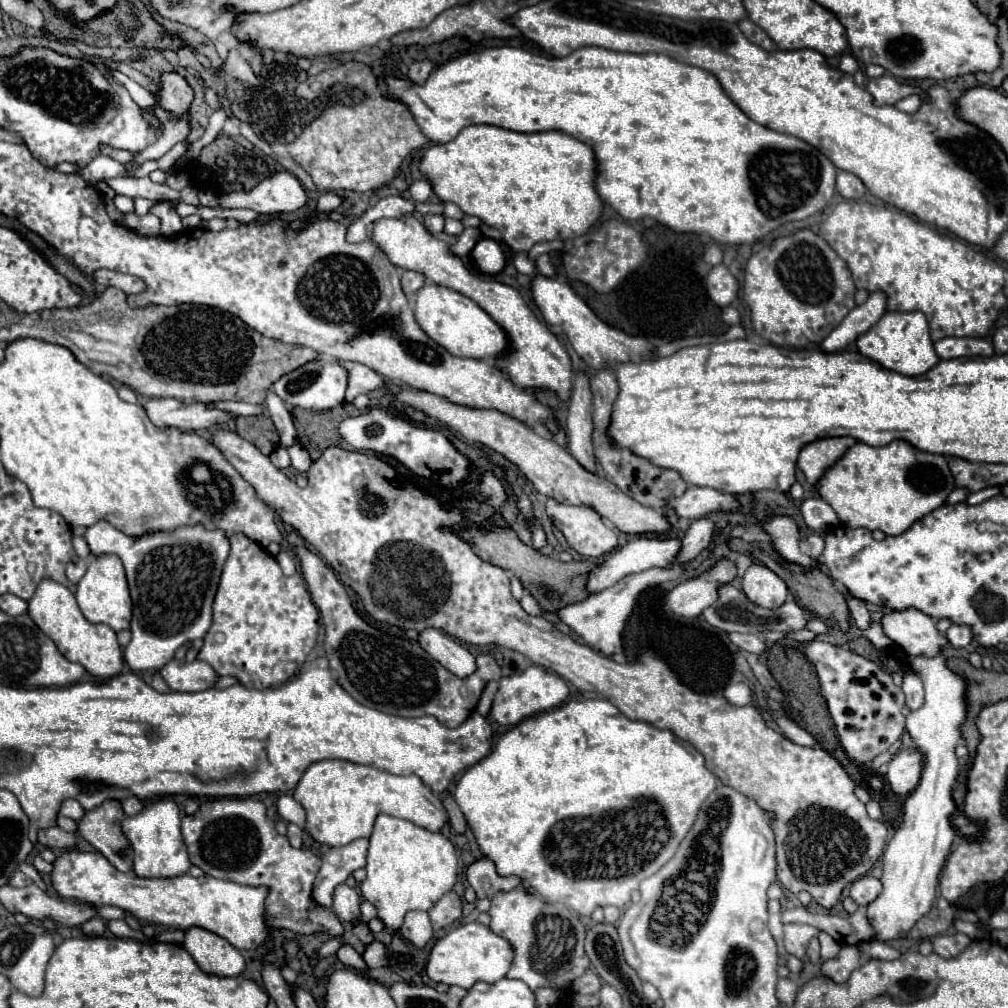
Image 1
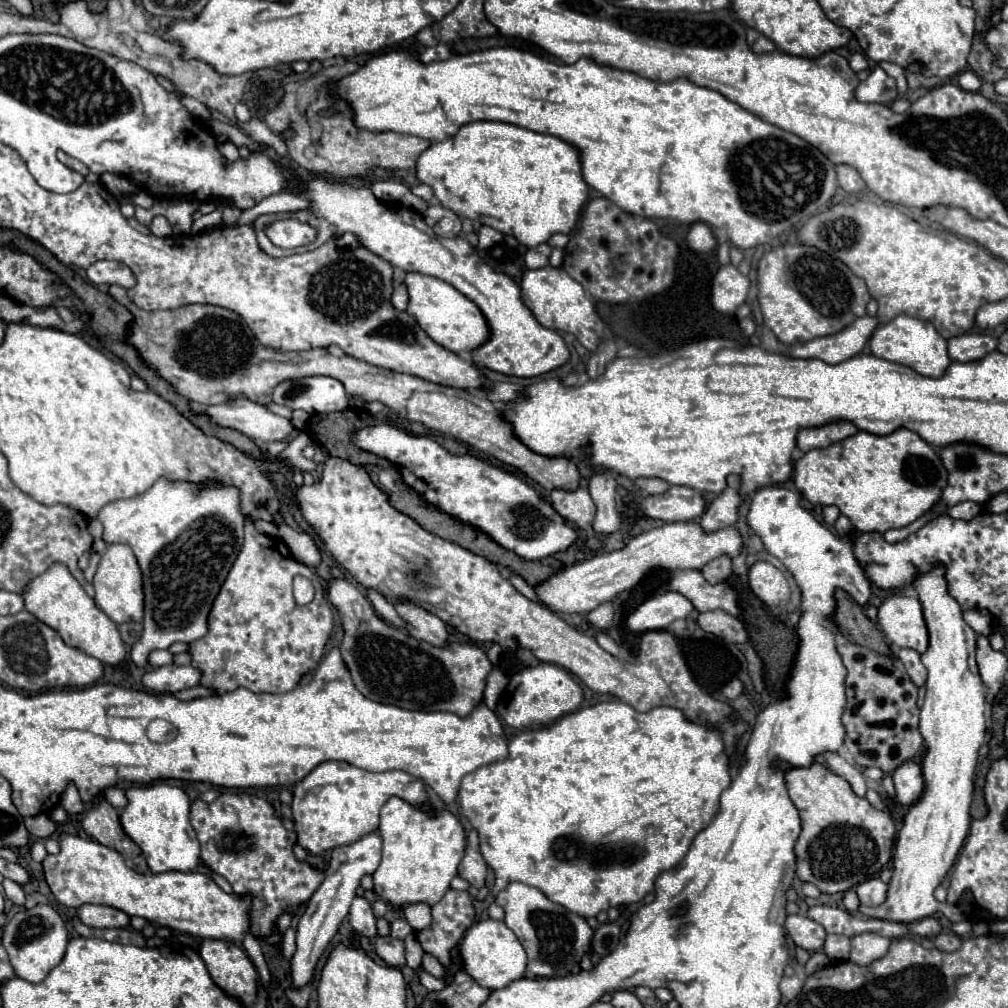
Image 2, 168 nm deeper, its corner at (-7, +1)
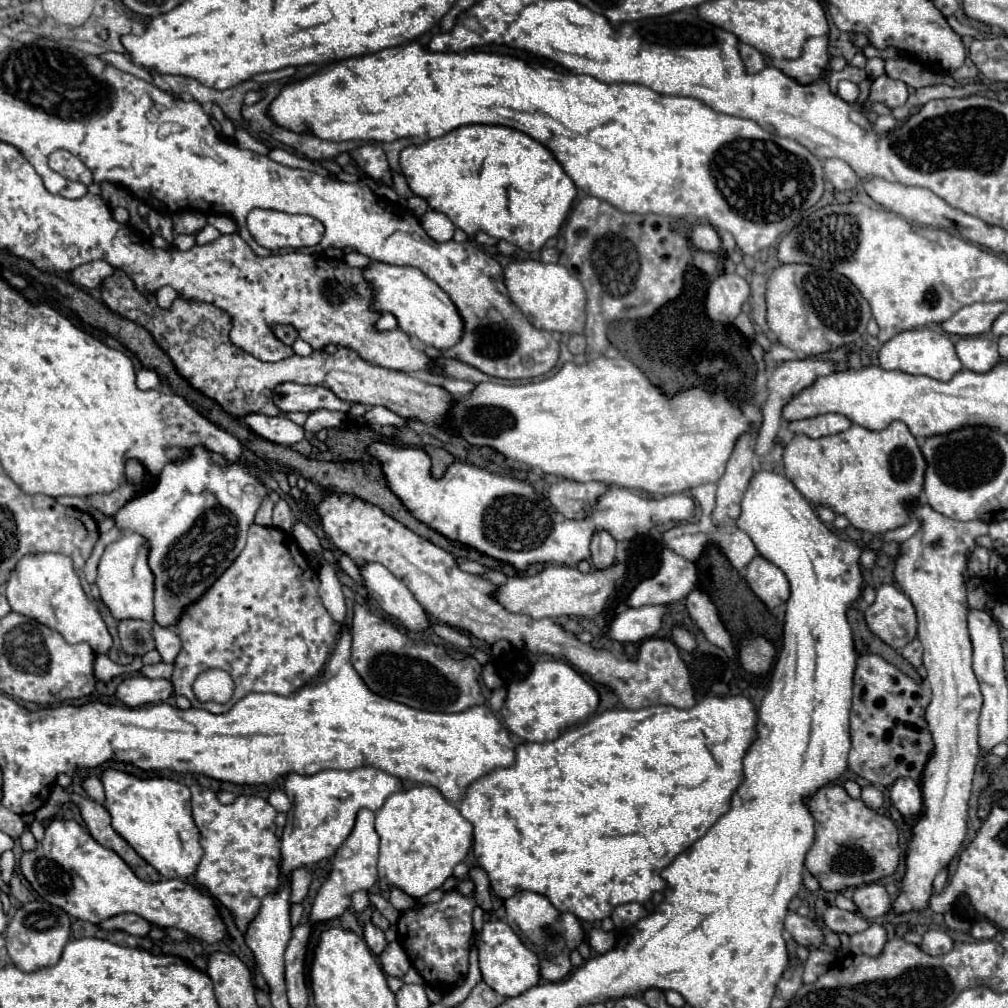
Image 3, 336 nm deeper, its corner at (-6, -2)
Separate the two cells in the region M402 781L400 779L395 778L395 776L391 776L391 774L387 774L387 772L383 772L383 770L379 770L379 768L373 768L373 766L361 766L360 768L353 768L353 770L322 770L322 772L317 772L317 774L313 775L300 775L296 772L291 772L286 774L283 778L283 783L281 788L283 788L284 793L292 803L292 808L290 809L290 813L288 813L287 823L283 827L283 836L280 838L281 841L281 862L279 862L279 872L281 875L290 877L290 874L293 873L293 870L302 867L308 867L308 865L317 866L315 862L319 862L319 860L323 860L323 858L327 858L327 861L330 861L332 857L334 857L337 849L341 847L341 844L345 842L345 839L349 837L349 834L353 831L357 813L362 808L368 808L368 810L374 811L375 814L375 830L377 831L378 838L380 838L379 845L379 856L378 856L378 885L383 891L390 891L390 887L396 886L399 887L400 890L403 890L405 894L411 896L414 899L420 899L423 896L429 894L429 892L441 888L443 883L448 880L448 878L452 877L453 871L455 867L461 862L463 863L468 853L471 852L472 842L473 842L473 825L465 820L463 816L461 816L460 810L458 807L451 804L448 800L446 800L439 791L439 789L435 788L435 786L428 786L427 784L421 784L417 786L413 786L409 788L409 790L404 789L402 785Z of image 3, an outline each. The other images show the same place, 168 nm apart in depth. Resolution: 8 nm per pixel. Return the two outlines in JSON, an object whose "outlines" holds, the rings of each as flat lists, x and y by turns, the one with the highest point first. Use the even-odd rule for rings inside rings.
{"outlines":[[[361,766,353,770,322,770,313,775,286,774,281,788,292,803,287,823,283,827,281,841,281,862,279,872,290,877,293,870,327,858,330,861,337,849,353,831,357,813,362,808,377,811,385,799,394,792,403,791,400,779,373,768]],[[421,784,417,786,413,786,412,788,403,789,403,791,394,792,389,797,385,799,385,802,379,810,374,811,375,814,375,830,377,831,378,838,380,838,379,845,379,856,378,856,378,885,383,891,390,891,390,887,396,886,399,887,400,890,403,890,405,894,411,896,414,899,420,899,423,896,429,894,429,892,441,888,443,883,448,880,448,878,452,877,453,871,455,867,461,862,463,863,468,853,471,852,472,842,473,842,473,825,465,820,463,816,461,816,460,810,458,807,451,804,448,800,446,800,439,791,439,789,435,788,435,786,428,786,427,784]]]}

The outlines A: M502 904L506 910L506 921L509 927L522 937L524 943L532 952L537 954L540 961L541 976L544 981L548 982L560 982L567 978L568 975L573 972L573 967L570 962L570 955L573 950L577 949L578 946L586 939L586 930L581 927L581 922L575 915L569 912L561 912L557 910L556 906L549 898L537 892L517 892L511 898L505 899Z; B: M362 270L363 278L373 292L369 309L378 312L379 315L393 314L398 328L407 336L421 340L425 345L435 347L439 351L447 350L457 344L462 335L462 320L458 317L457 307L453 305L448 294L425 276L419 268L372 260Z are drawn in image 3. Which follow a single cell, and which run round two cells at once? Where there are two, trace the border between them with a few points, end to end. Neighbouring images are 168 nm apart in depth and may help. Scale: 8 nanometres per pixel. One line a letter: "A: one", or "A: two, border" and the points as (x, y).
A: one
B: one

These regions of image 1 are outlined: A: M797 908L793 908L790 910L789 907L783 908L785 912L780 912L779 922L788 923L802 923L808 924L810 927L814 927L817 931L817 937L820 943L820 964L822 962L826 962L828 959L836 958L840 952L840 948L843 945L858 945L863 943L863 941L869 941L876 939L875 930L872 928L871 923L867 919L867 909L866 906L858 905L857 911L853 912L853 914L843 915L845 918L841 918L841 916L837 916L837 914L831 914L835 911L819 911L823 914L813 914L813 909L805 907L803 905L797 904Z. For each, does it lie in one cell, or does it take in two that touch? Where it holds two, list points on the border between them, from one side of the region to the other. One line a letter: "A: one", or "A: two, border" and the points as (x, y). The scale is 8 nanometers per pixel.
A: two, border (817, 932), (825, 931), (841, 946)

